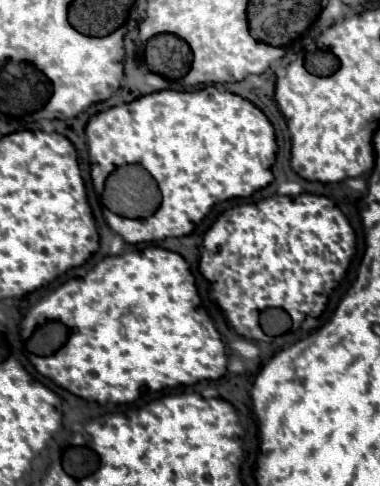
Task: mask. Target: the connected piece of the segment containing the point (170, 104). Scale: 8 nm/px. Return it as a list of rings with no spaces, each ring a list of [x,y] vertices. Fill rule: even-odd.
[[[207,86],[197,92],[161,90],[161,92],[141,96],[129,104],[109,108],[91,118],[91,124],[87,124],[85,128],[85,136],[89,146],[95,190],[103,190],[105,179],[118,166],[124,164],[141,164],[145,170],[149,170],[151,176],[155,176],[155,182],[159,184],[163,200],[153,216],[129,219],[110,210],[104,210],[103,215],[109,228],[117,232],[127,244],[187,236],[183,234],[183,226],[187,226],[189,222],[191,226],[201,222],[213,204],[231,198],[247,198],[253,192],[265,188],[273,180],[271,166],[275,162],[277,144],[275,144],[275,130],[271,122],[249,100],[231,94],[227,90],[217,90],[215,86]],[[183,214],[187,216],[185,224],[181,218]]]

